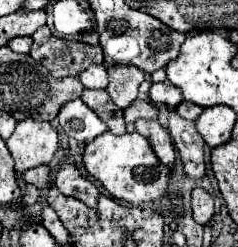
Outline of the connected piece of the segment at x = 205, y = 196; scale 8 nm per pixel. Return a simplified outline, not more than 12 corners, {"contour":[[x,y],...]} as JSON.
{"contour":[[201,187],[191,191],[193,219],[205,225],[213,215],[213,197]]}

